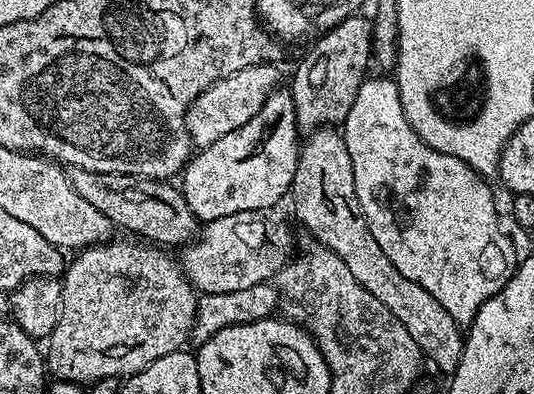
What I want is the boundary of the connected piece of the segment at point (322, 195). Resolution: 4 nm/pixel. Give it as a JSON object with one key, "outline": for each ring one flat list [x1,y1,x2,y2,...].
{"outline":[[337,127,316,128,301,141,296,162,296,174,290,184,289,195,294,196,294,216,307,228,309,235,324,245,344,266,348,266,352,278,372,294,380,298,396,318,400,318,404,330,412,334,412,342,445,374,452,374,462,357,464,332,459,324,412,278,404,278,388,254,380,250,380,242,372,238,372,230,362,213,360,198,356,194,356,178,352,170,352,154,348,154,346,139]]}

